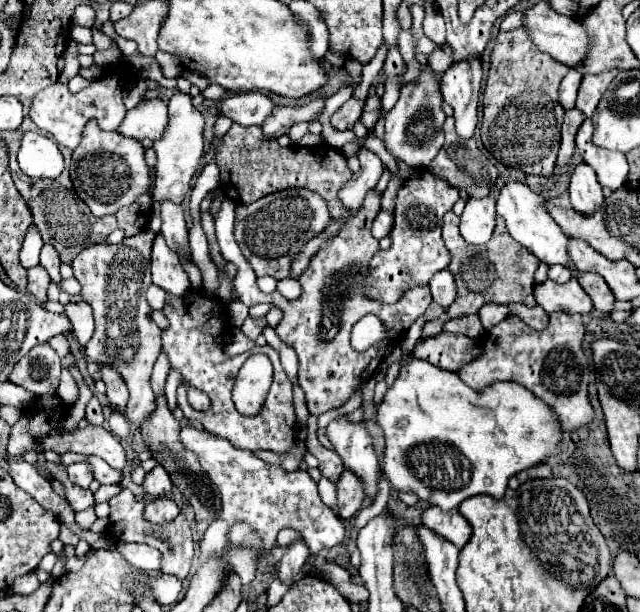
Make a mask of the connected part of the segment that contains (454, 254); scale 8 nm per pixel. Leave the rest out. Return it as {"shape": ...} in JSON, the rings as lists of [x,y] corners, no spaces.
{"shape":[[[447,212],[445,214],[445,220],[443,220],[443,240],[445,240],[445,246],[449,248],[451,252],[451,272],[455,274],[455,282],[457,282],[457,298],[455,302],[437,318],[437,320],[429,320],[423,328],[423,334],[425,336],[433,336],[433,334],[439,334],[443,330],[443,324],[445,320],[451,320],[455,316],[463,316],[463,314],[477,314],[479,308],[483,304],[489,304],[489,302],[495,302],[495,304],[509,304],[509,302],[521,302],[521,304],[527,304],[527,306],[535,306],[535,298],[531,296],[531,288],[507,288],[507,294],[501,294],[499,298],[499,264],[501,262],[537,262],[535,256],[531,256],[531,252],[527,252],[527,248],[521,248],[519,242],[499,242],[499,234],[505,234],[505,224],[503,220],[497,216],[497,226],[495,226],[495,232],[491,236],[491,240],[479,248],[475,246],[469,246],[465,244],[461,232],[459,232],[459,216],[455,216],[453,212]]]}

